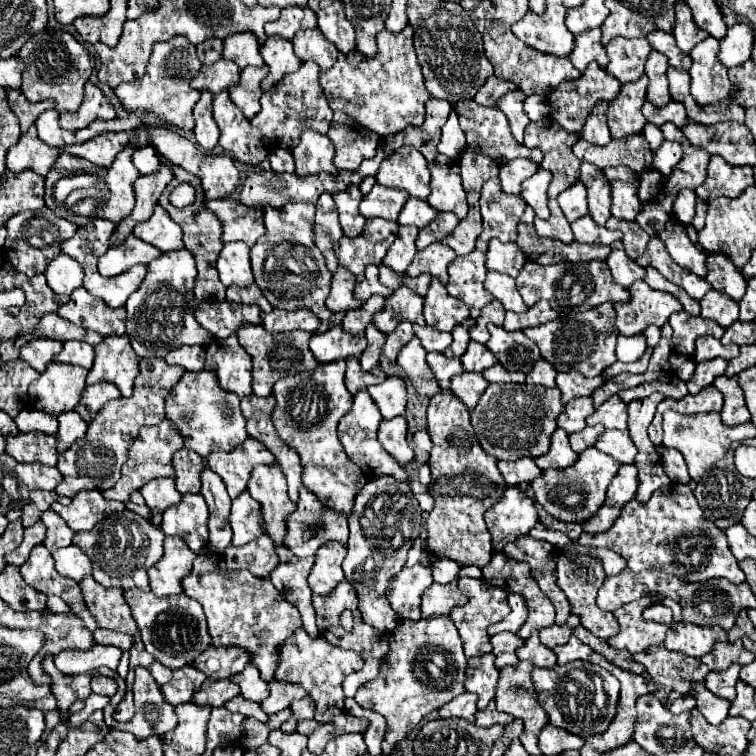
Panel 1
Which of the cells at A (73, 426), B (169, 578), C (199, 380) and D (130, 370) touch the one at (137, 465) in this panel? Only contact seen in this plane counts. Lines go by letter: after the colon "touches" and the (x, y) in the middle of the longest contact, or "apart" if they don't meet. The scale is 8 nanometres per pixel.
A: apart
B: apart
C: touches (177, 429)
D: apart

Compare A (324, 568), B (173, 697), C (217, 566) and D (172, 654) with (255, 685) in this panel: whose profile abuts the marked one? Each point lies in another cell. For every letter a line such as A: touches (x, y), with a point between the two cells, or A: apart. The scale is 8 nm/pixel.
A: apart
B: apart
C: touches (259, 672)
D: apart

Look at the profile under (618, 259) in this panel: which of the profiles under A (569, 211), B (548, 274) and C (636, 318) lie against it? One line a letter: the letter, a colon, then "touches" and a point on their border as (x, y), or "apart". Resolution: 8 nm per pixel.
A: apart
B: touches (613, 277)
C: touches (635, 281)

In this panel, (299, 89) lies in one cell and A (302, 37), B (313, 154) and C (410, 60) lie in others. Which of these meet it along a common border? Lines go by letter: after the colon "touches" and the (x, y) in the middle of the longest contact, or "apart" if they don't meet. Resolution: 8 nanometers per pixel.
A: touches (315, 63)
B: touches (304, 131)
C: touches (324, 93)

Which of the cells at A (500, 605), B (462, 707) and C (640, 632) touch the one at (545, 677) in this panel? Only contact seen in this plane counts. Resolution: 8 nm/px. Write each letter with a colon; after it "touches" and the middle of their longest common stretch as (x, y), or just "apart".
A: apart
B: apart
C: apart

